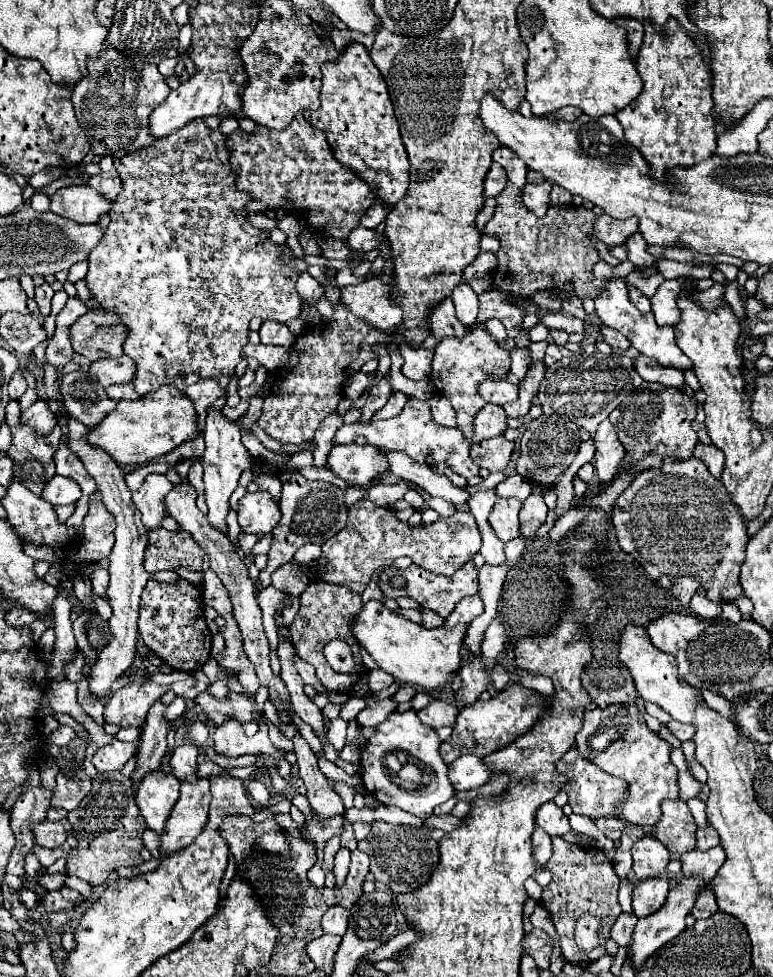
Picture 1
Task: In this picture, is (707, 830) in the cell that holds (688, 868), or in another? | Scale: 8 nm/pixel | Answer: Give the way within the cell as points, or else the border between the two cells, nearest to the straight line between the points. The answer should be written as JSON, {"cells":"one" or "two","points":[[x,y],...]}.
{"cells":"two","points":[[696,849],[705,851],[714,848],[715,846],[721,845]]}

